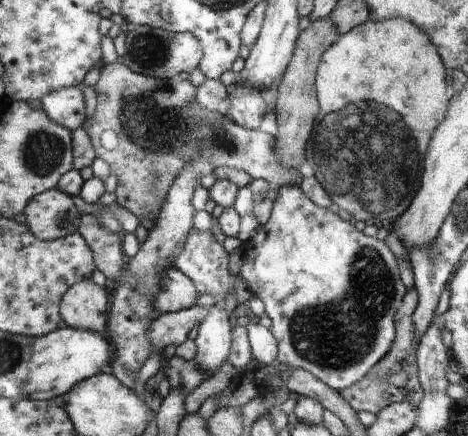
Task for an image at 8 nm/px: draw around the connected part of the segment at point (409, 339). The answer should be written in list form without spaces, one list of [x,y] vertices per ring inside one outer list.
[[[414,289],[406,291],[402,297],[402,305],[394,313],[394,341],[390,345],[390,351],[382,357],[378,365],[372,367],[372,371],[344,389],[340,397],[356,411],[356,413],[372,413],[376,415],[380,409],[388,407],[390,403],[410,403],[418,407],[422,399],[422,387],[418,383],[418,367],[416,367],[416,333],[412,327],[412,313],[416,309],[416,293]]]

